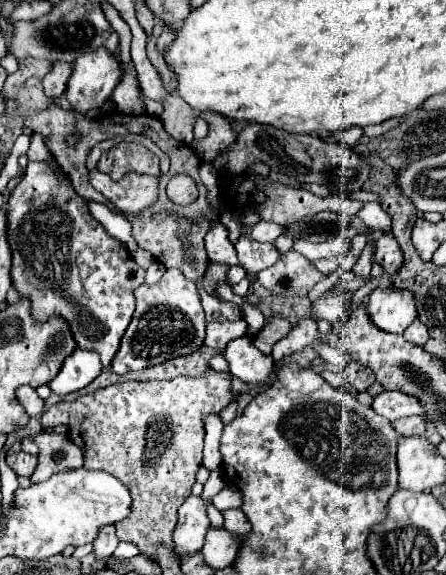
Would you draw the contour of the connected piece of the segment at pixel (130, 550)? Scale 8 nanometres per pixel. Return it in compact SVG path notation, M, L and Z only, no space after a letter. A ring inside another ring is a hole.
M120 543L118 547L116 547L116 557L120 557L120 559L130 559L130 557L136 557L140 551L138 551L138 547L134 545L134 543Z

